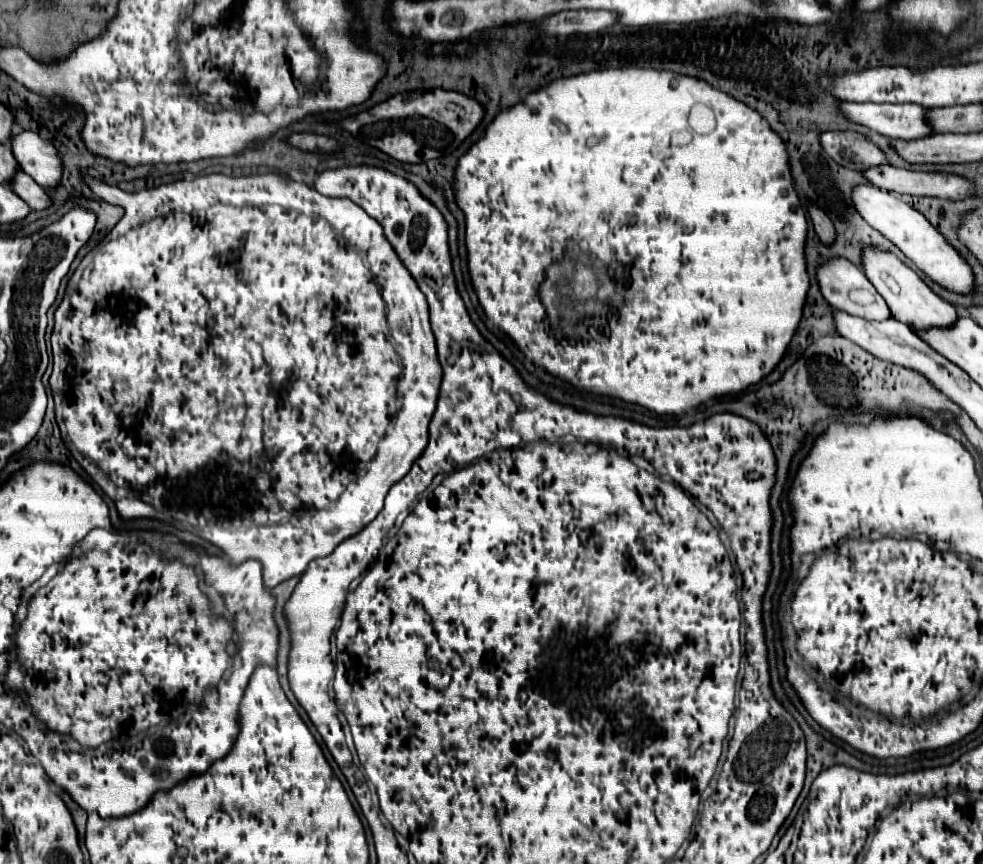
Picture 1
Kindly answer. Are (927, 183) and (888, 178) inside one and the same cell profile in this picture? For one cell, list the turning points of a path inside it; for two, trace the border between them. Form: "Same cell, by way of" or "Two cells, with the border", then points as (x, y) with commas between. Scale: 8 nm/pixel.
Same cell, by way of (907, 182)

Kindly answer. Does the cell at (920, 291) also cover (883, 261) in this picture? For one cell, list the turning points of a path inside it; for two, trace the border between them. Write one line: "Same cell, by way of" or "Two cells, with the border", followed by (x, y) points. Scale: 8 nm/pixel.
Same cell, by way of (901, 280)

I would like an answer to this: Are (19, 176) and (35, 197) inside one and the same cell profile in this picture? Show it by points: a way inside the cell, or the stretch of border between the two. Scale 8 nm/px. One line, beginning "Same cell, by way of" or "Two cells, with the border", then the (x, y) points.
Same cell, by way of (23, 190)

